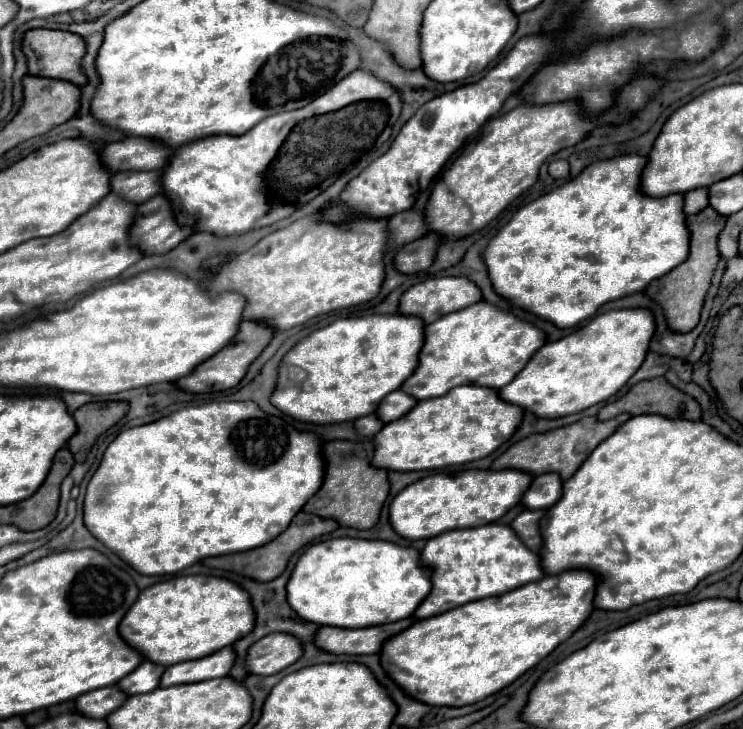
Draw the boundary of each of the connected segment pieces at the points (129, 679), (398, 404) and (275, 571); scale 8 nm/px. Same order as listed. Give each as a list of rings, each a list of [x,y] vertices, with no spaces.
[[[142,661],[138,669],[134,669],[130,675],[118,681],[118,687],[124,689],[128,695],[136,693],[148,693],[160,685],[160,675],[164,673],[164,667],[156,667],[156,663]]]
[[[394,391],[388,395],[388,399],[380,403],[380,409],[376,413],[380,413],[378,417],[384,419],[384,423],[390,423],[406,415],[414,405],[416,405],[416,399],[412,399],[412,395],[404,395],[404,391]]]
[[[300,511],[300,513],[292,519],[290,527],[288,527],[282,535],[278,535],[274,541],[270,541],[268,545],[264,545],[264,547],[260,547],[260,549],[254,549],[254,551],[246,551],[246,553],[224,555],[224,557],[212,557],[212,559],[206,559],[204,565],[216,567],[216,569],[224,569],[224,571],[242,573],[242,575],[252,577],[252,579],[256,579],[256,581],[272,581],[272,579],[276,579],[278,575],[282,575],[282,571],[286,569],[290,557],[292,557],[300,547],[312,543],[312,541],[314,541],[316,537],[320,537],[320,535],[332,533],[332,531],[336,531],[336,529],[338,529],[338,525],[336,525],[334,519],[322,519],[322,517],[318,517],[318,515]]]

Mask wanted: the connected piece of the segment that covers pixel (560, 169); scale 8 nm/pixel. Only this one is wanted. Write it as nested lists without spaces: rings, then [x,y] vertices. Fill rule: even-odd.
[[[556,159],[548,165],[548,173],[554,177],[554,179],[562,179],[562,177],[568,177],[568,161],[562,161],[562,159]]]

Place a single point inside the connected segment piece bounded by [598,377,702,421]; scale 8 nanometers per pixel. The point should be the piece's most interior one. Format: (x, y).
(657, 396)

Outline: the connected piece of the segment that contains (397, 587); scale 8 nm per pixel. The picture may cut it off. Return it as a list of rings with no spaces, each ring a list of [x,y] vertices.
[[[328,539],[306,549],[298,559],[292,577],[288,581],[288,603],[306,621],[334,627],[370,627],[394,623],[412,617],[416,607],[424,601],[424,595],[432,589],[428,583],[428,567],[420,567],[420,551],[414,547],[404,547],[390,541],[368,541],[368,539]]]

